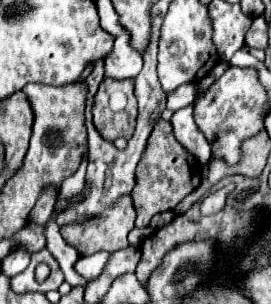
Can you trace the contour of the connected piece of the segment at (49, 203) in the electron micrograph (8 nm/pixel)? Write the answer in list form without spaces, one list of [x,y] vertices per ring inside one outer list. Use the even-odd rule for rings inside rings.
[[[56,186],[42,190],[42,196],[39,197],[32,209],[29,220],[39,225],[45,225],[52,215],[52,210],[54,210],[58,192],[60,192],[60,188],[56,188]]]

